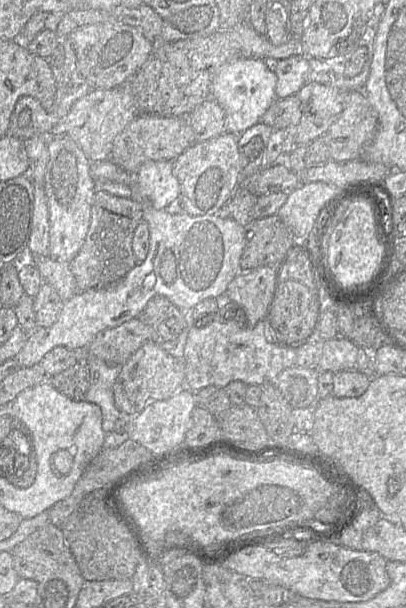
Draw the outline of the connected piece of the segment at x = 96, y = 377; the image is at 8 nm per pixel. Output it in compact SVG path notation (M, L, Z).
M86 356L90 370L90 386L85 400L97 404L102 412L102 429L105 432L104 448L115 448L129 439L126 432L113 431L115 421L124 416L114 401L113 387L122 365L110 366L94 356Z

